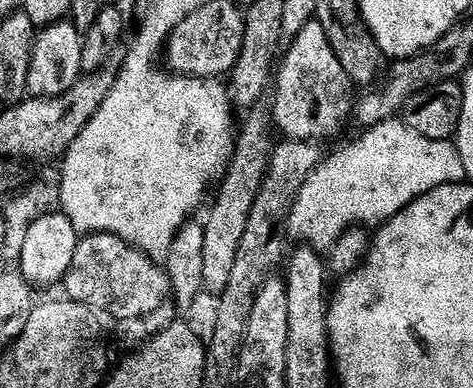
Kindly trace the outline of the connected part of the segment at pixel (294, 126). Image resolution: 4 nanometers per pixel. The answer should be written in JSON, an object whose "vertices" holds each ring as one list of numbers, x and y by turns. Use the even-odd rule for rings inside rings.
{"vertices":[[315,19,302,29,301,33,293,40,287,51,283,54,278,65,278,72,274,77,274,107,275,128,284,132,283,136,290,141,310,141,313,143,324,143,327,137,336,137,344,128,348,121,354,117,354,84,350,75,342,69,342,64,338,61,338,56,334,53,327,38,326,31]]}

